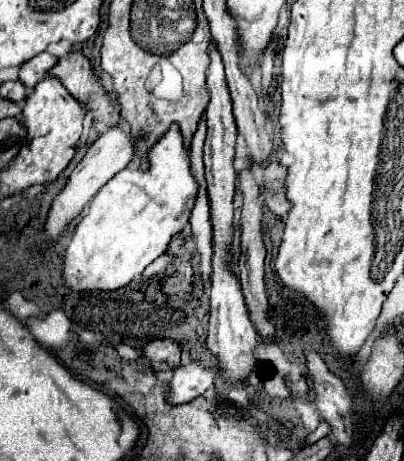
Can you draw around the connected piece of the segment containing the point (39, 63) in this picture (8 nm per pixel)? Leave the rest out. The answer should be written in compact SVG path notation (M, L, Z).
M42 52L38 56L34 56L32 60L24 62L20 68L20 80L26 86L26 90L30 92L44 76L50 74L50 70L58 64L58 58L52 56L50 52Z

